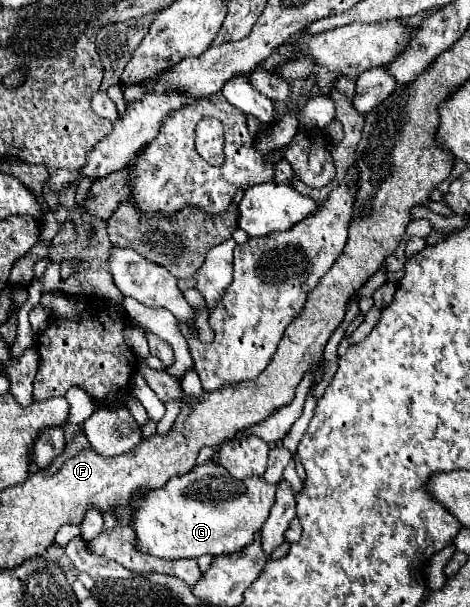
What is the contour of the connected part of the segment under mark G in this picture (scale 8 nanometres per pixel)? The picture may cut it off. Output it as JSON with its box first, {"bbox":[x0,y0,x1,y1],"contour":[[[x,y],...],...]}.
{"bbox":[131,461,275,559],"contour":[[[209,461],[205,465],[193,467],[193,471],[171,477],[171,481],[161,489],[151,489],[149,493],[137,493],[133,497],[135,513],[131,527],[135,531],[135,547],[141,553],[149,553],[161,559],[197,559],[201,555],[231,555],[245,545],[249,545],[255,533],[261,529],[269,511],[275,503],[275,485],[267,485],[263,477],[247,477],[243,481],[235,479],[225,467]]]}

